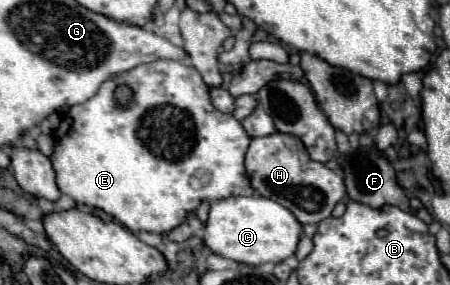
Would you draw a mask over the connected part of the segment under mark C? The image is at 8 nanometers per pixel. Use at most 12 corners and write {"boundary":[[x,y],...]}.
{"boundary":[[261,197],[211,203],[205,245],[263,265],[295,253],[301,225]]}

